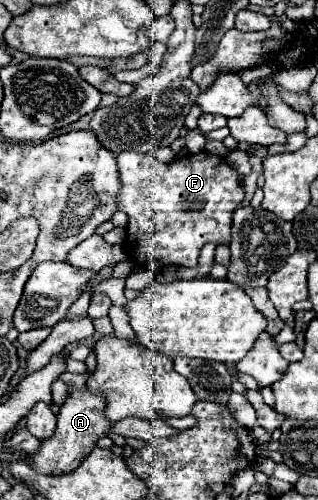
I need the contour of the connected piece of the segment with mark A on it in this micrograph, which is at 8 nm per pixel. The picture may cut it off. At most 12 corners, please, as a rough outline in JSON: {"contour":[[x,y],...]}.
{"contour":[[87,389],[29,455],[41,475],[75,471],[105,437],[105,397]]}

